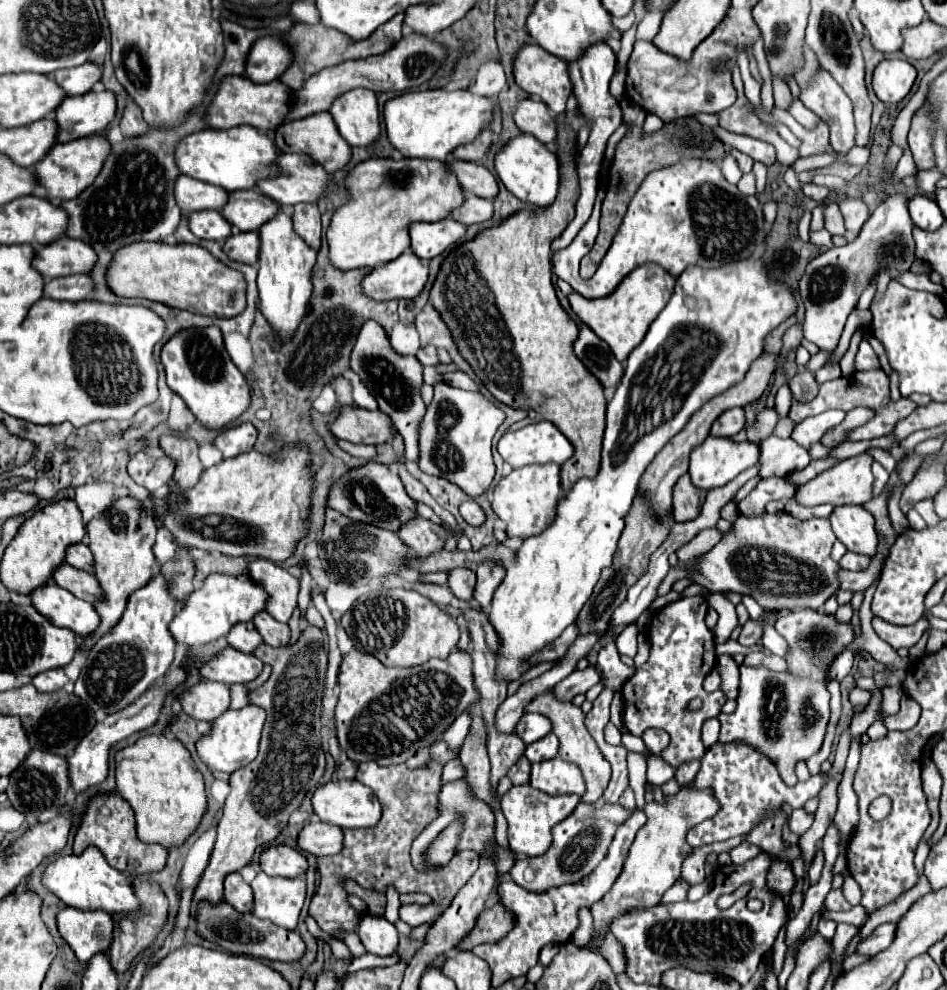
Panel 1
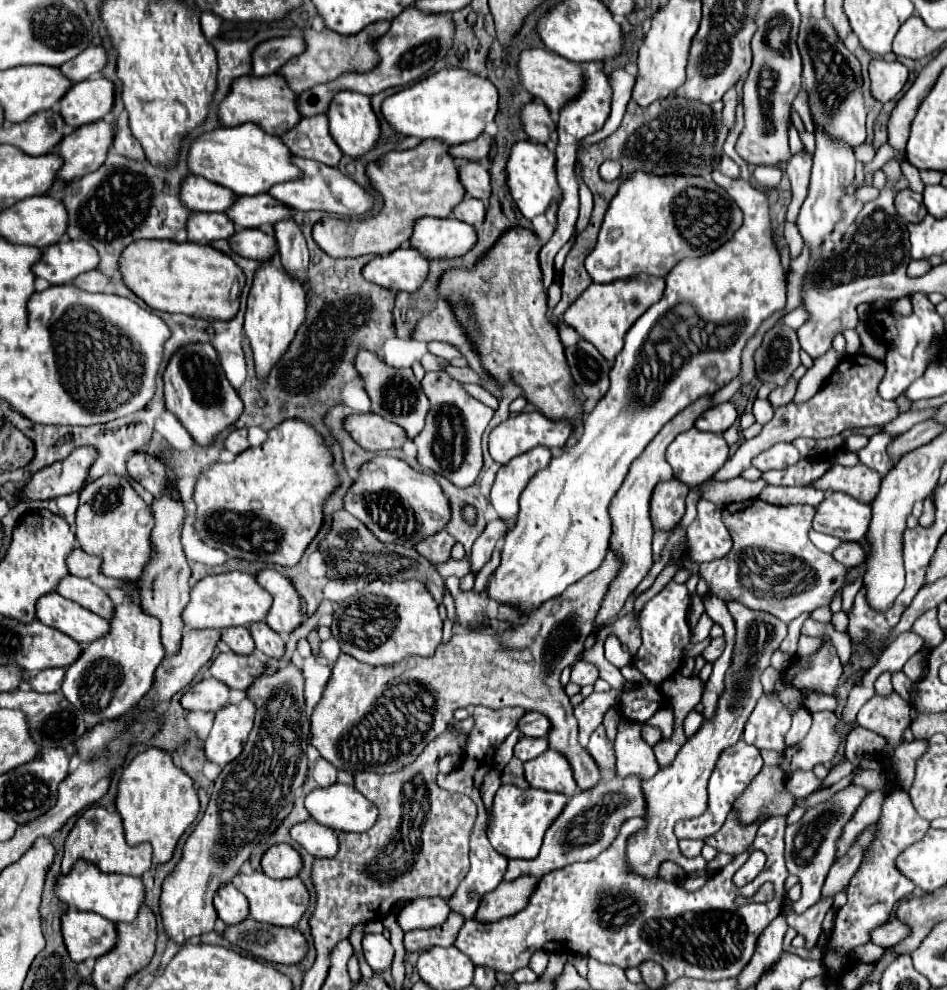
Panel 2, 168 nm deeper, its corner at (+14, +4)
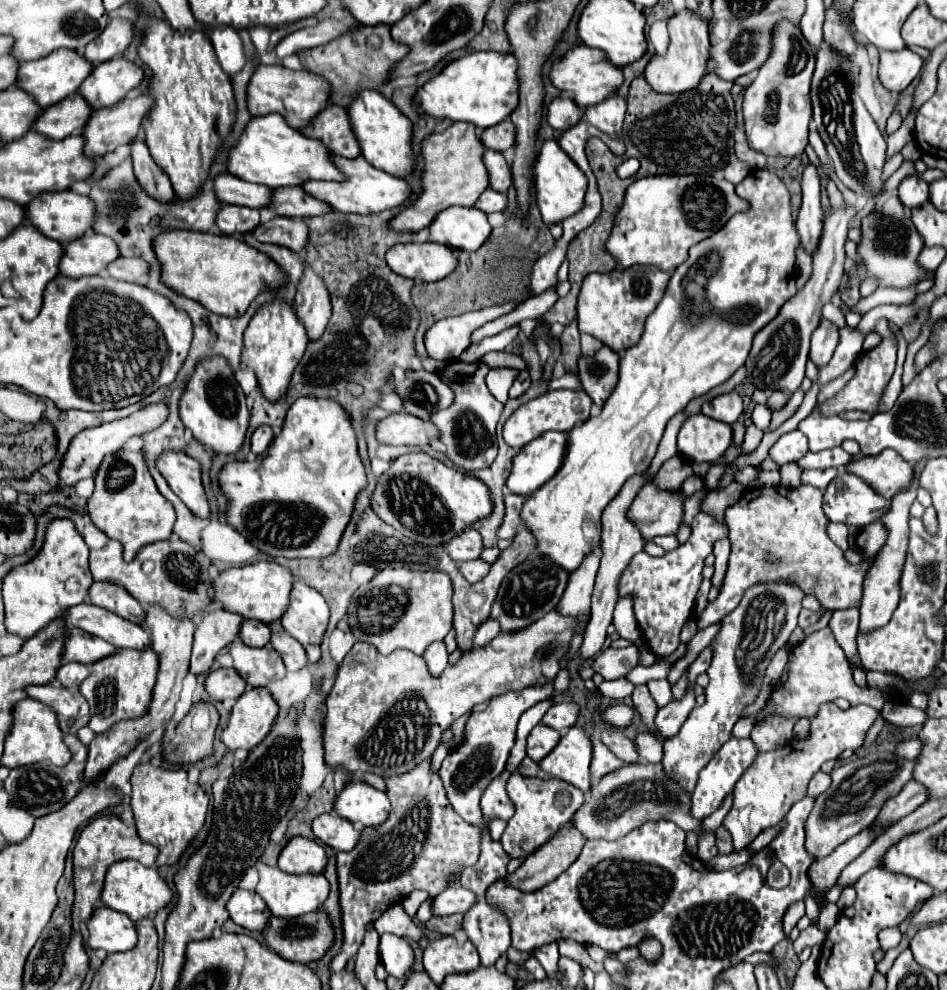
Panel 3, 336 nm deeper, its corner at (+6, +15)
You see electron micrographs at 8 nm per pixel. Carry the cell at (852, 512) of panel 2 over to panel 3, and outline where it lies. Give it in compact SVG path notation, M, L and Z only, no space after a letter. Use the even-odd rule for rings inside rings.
M842 470L824 490L824 514L830 522L866 526L880 520L888 508L890 500L884 500L884 496L860 476L846 470Z

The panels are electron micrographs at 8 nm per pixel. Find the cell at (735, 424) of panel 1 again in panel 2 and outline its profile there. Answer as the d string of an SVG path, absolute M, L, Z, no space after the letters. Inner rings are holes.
M720 403L708 411L704 411L698 421L696 421L696 429L700 431L712 431L712 433L724 433L734 421L736 421L738 413L734 409L732 403Z

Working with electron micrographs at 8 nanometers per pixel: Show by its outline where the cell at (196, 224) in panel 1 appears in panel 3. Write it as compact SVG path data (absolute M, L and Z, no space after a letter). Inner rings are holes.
M224 204L216 216L216 226L222 234L246 234L260 224L260 214L256 208Z

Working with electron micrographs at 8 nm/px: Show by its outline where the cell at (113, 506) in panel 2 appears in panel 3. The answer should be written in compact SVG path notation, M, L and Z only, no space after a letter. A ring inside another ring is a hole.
M120 450L104 458L96 472L94 494L88 498L88 514L98 530L102 530L108 538L122 542L126 562L130 562L142 546L158 540L168 540L176 522L174 506L158 492L142 450Z

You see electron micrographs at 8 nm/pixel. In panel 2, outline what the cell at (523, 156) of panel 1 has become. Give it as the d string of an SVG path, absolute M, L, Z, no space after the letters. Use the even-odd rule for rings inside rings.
M532 141L514 143L506 161L506 179L510 195L526 219L534 219L536 215L546 211L552 199L560 199L560 187L554 171L554 153L548 151L546 145L542 143Z

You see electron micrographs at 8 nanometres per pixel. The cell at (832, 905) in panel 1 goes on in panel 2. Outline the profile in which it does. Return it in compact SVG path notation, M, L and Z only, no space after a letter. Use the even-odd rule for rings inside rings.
M868 827L868 829L858 837L858 841L852 845L852 849L830 867L830 873L828 873L826 883L824 883L824 887L822 887L822 897L834 897L836 893L840 893L840 891L844 891L844 889L848 887L852 875L854 875L856 869L860 867L864 847L868 847L868 845L872 843L872 835L874 835L874 829Z

